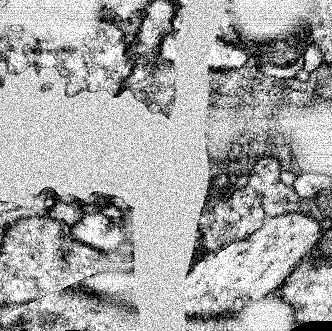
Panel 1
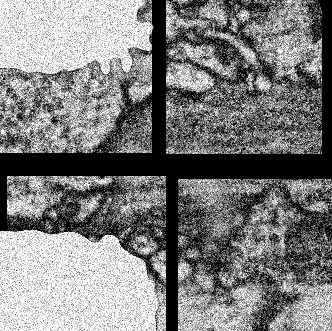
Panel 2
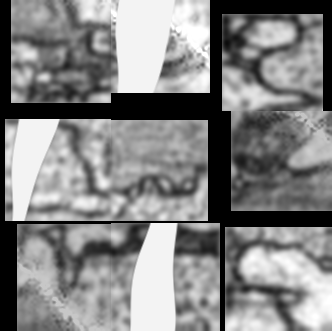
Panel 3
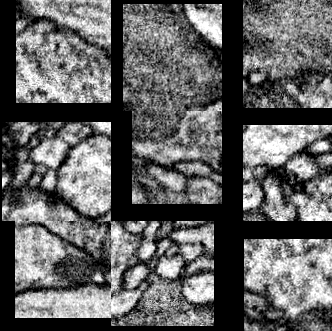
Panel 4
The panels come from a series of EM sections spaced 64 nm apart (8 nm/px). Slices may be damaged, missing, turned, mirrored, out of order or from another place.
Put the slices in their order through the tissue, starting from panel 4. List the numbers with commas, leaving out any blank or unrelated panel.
4, 2, 1, 3

